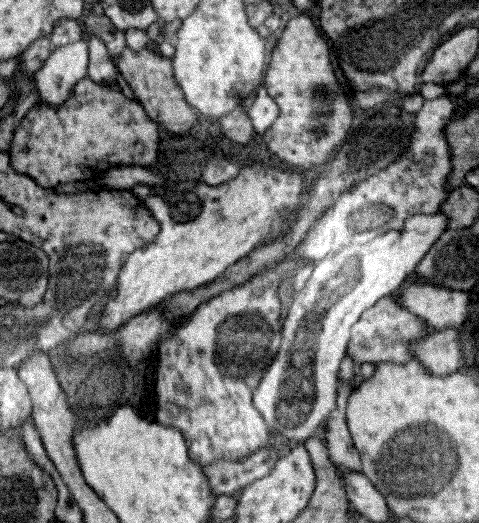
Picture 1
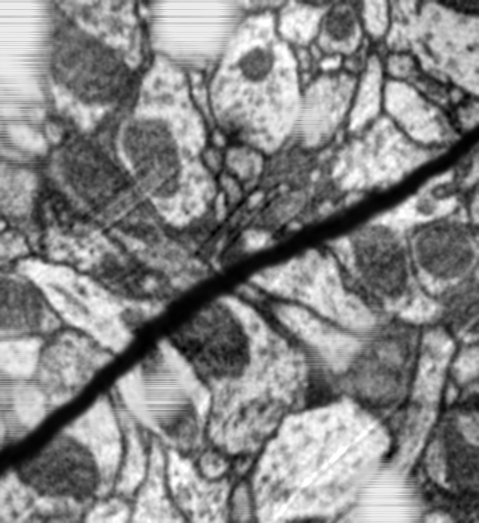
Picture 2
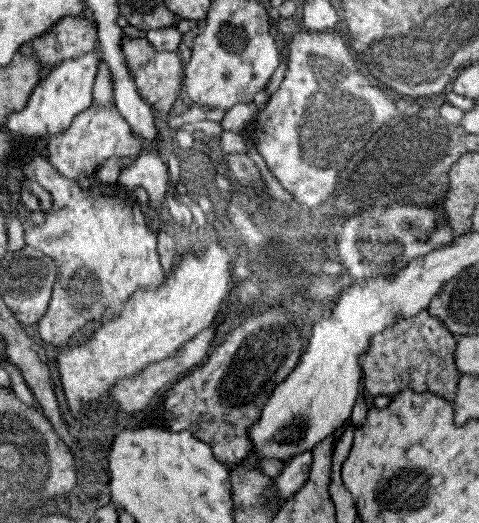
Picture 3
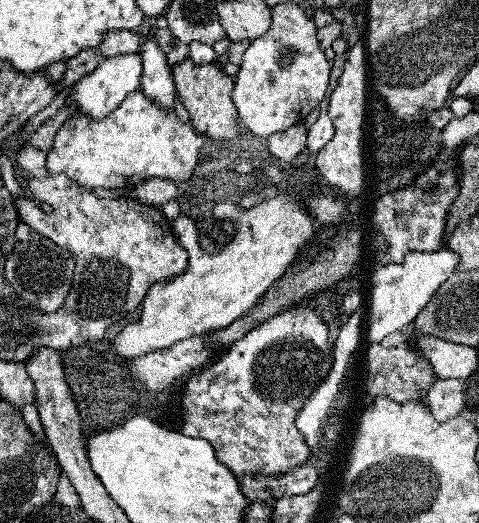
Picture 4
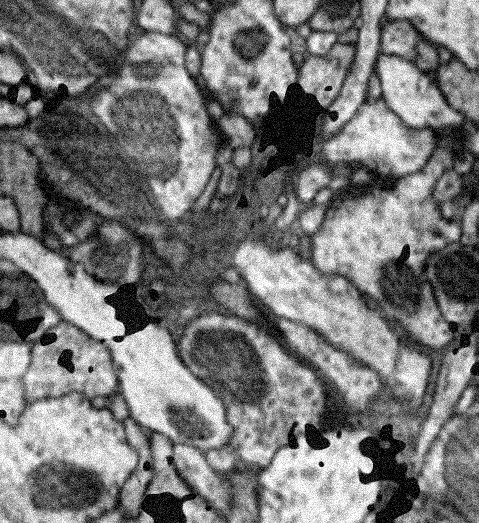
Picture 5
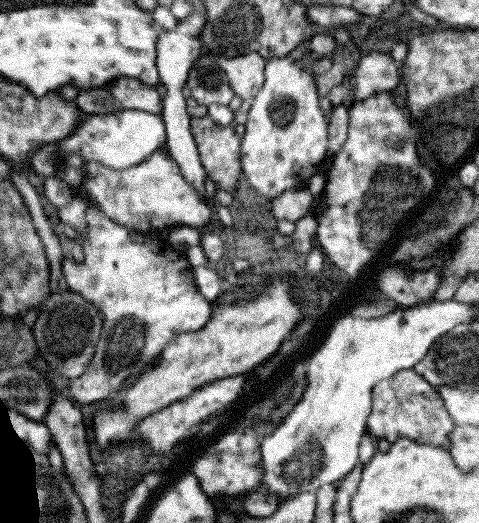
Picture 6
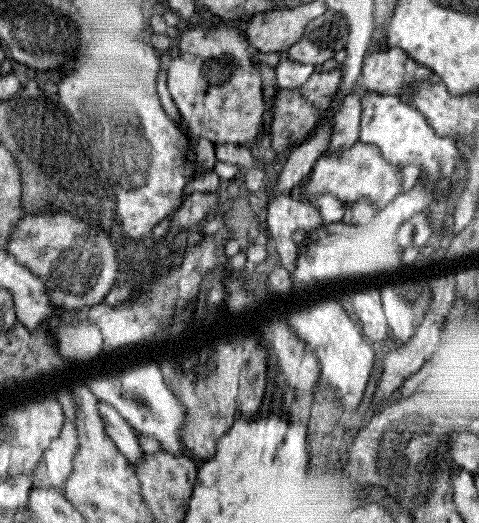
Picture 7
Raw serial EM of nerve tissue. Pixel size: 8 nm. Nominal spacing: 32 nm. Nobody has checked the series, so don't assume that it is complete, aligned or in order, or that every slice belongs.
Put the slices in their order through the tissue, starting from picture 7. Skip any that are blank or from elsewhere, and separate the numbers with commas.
7, 3, 5, 6, 2, 4, 1

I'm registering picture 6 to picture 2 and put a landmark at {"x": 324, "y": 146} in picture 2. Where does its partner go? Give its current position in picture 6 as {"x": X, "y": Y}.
{"x": 219, "y": 191}

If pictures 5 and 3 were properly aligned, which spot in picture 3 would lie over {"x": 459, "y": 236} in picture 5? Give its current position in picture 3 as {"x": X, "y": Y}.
{"x": 25, "y": 241}

